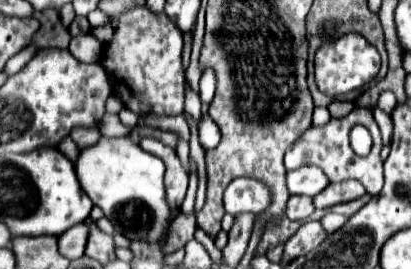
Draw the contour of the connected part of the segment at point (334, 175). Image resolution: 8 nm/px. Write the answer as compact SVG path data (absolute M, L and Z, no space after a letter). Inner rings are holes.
M355 107L347 117L331 119L327 125L307 129L307 133L303 133L303 137L299 137L299 141L295 141L295 145L285 153L285 167L287 167L287 171L291 171L291 169L303 167L303 165L317 165L323 169L323 173L329 177L331 183L355 179L355 181L363 183L363 187L367 189L369 195L375 197L375 195L379 195L379 191L383 187L383 161L379 157L379 151L381 151L381 133L379 133L379 127L373 119L371 109ZM353 125L367 127L373 137L373 149L367 157L355 155L349 145L349 131Z

